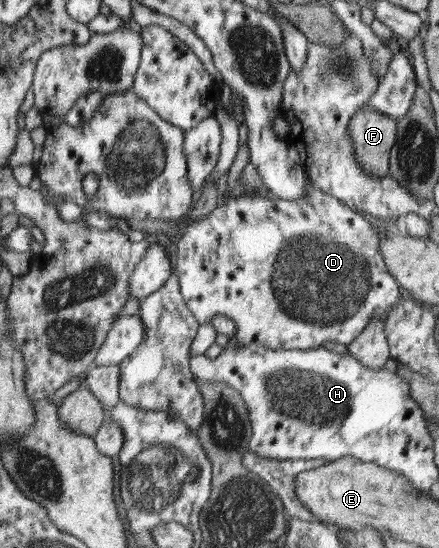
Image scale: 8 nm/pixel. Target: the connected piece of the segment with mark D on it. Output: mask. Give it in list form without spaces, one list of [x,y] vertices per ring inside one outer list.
[[[307,177],[307,182],[309,182],[309,193],[307,193],[307,197],[305,199],[297,199],[297,201],[289,201],[289,200],[283,200],[281,198],[277,198],[275,196],[260,193],[260,196],[257,196],[257,191],[255,194],[250,193],[245,196],[242,191],[242,196],[240,196],[239,192],[239,198],[235,196],[231,196],[231,198],[226,198],[223,203],[217,206],[211,214],[207,214],[203,218],[203,220],[199,220],[199,222],[191,222],[191,224],[187,224],[187,228],[185,230],[185,233],[183,235],[178,236],[177,240],[177,264],[175,264],[175,272],[174,274],[179,279],[180,284],[180,291],[181,294],[184,296],[185,300],[187,300],[187,305],[192,309],[192,313],[197,316],[198,319],[200,319],[201,322],[208,322],[209,319],[215,316],[223,316],[231,319],[236,326],[236,330],[234,333],[234,338],[237,339],[237,341],[240,342],[240,344],[249,344],[253,342],[257,342],[260,344],[263,344],[267,346],[267,348],[271,348],[273,350],[291,350],[291,349],[310,349],[315,347],[321,347],[323,346],[323,343],[326,341],[333,341],[333,342],[339,342],[339,344],[345,344],[346,346],[349,346],[349,343],[353,342],[353,339],[357,338],[357,335],[365,329],[365,326],[369,325],[369,319],[371,317],[381,317],[381,319],[386,319],[387,316],[389,316],[389,313],[391,313],[391,309],[395,307],[395,303],[401,299],[401,292],[400,292],[400,286],[398,282],[393,278],[393,275],[386,269],[386,265],[384,264],[383,258],[380,256],[381,252],[377,249],[378,245],[378,239],[375,233],[375,230],[371,228],[371,224],[363,218],[363,216],[360,216],[360,214],[353,210],[351,207],[347,206],[343,201],[339,200],[338,198],[335,198],[334,196],[331,196],[330,194],[325,194],[311,179]]]

